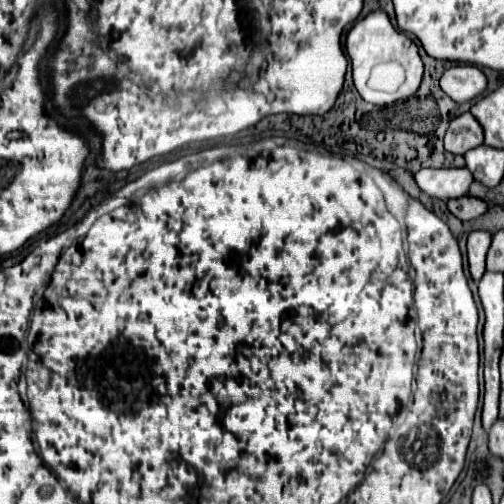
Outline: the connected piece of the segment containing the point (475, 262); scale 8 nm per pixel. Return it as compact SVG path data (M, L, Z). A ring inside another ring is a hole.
M472 231L468 235L468 269L474 281L480 281L480 277L486 271L484 259L490 247L490 239L492 239L492 233L488 231Z

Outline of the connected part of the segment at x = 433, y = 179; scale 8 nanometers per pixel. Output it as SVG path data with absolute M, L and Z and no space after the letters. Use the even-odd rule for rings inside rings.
M466 167L460 169L420 169L414 175L418 187L436 199L448 201L454 197L466 195L472 185L472 177Z

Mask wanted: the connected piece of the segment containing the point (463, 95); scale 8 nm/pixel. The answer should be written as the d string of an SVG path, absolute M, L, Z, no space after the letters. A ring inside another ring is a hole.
M454 65L444 71L440 87L456 103L464 103L478 97L486 89L486 75L474 65Z

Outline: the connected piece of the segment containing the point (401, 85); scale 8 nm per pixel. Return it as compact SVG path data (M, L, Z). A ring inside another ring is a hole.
M376 9L364 19L356 21L346 35L346 51L352 61L354 85L360 97L372 105L390 105L400 99L412 97L422 79L422 59L418 55L416 43L402 31L394 29L390 17ZM380 67L380 75L374 75L374 69Z

